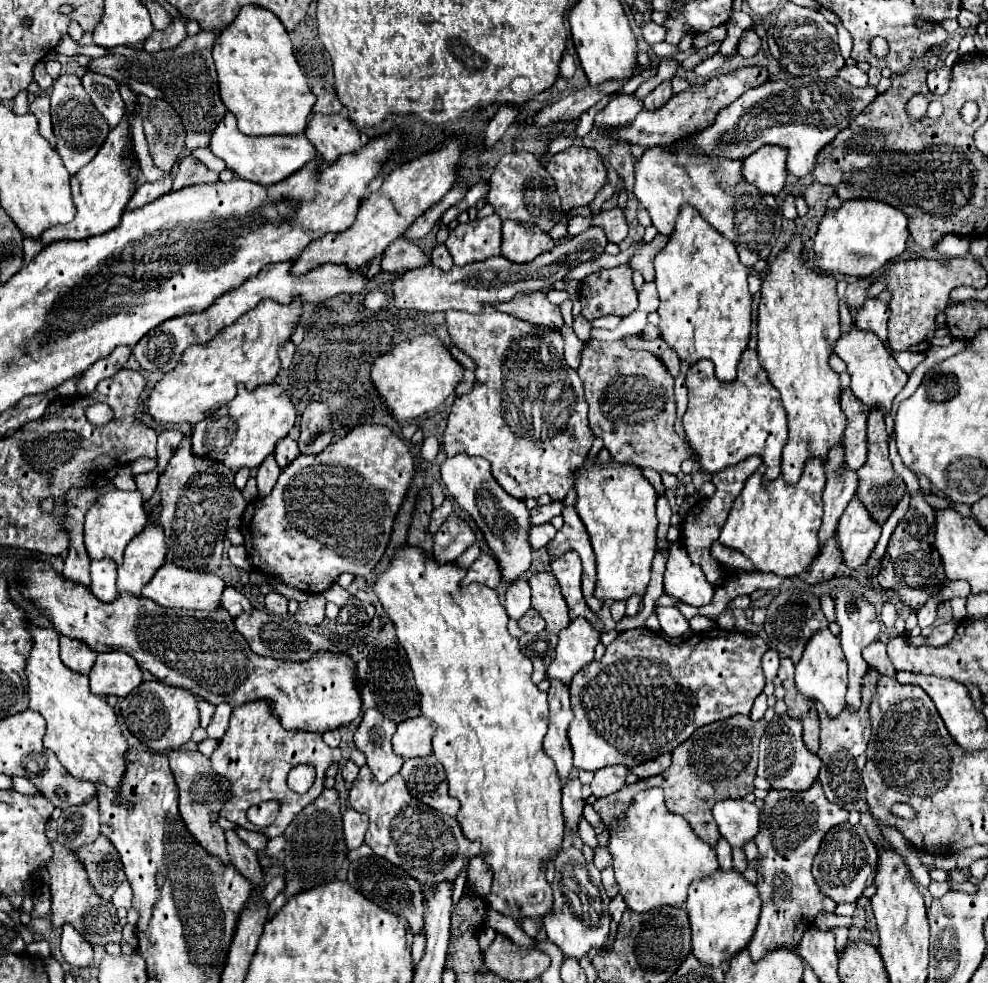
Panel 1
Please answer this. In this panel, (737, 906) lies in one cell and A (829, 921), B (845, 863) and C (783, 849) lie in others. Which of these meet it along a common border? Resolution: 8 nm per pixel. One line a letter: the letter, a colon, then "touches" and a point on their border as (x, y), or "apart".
A: apart
B: apart
C: touches (758, 915)

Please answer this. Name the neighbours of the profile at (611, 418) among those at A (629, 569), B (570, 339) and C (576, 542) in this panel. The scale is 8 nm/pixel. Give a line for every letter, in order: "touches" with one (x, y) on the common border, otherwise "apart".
A: touches (626, 463)
B: touches (580, 356)
C: apart

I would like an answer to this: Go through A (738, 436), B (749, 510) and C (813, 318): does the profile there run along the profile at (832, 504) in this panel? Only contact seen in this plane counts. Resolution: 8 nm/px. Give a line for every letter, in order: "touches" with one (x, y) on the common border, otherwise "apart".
A: apart
B: touches (823, 506)
C: touches (829, 451)

